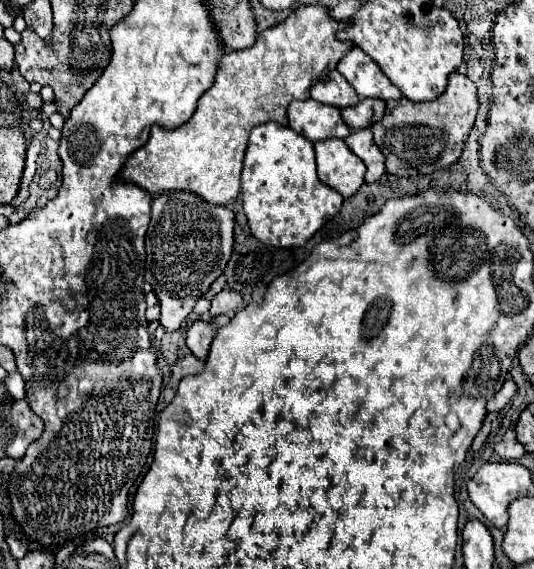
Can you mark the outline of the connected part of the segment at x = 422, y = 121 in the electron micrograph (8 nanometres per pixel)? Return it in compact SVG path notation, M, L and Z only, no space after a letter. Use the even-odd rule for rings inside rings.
M457 71L449 77L447 91L435 101L413 103L405 97L389 101L383 121L373 125L375 143L387 159L387 171L397 177L415 177L453 165L461 157L477 109L479 99L475 83Z

